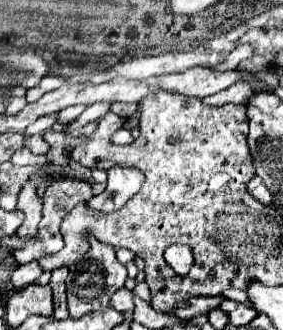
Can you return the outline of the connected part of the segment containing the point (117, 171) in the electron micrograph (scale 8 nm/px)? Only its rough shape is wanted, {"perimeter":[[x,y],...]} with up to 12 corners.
{"perimeter":[[134,166],[108,168],[108,186],[88,206],[118,210],[142,186]]}

